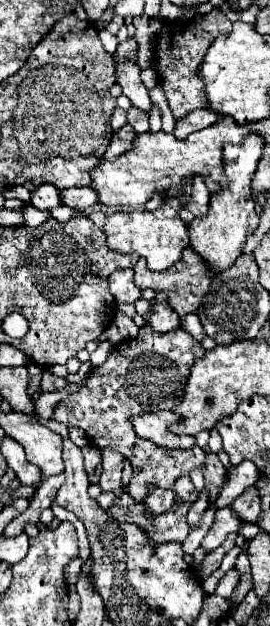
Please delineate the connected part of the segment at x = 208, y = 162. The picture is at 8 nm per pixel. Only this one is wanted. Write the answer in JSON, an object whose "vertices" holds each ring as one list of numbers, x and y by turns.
{"vertices":[[214,123,206,129,200,129,198,133,188,135,188,139,180,141,174,135,168,135,164,131,158,133,144,133,136,137,136,145,132,151,126,151,116,161,102,161,98,169,94,171,92,187,100,195,100,203,114,205,114,207,138,207,144,205,154,193,170,193,174,189,182,189,184,181,200,175,202,179,210,179,224,187,226,175,224,175,224,125]]}

